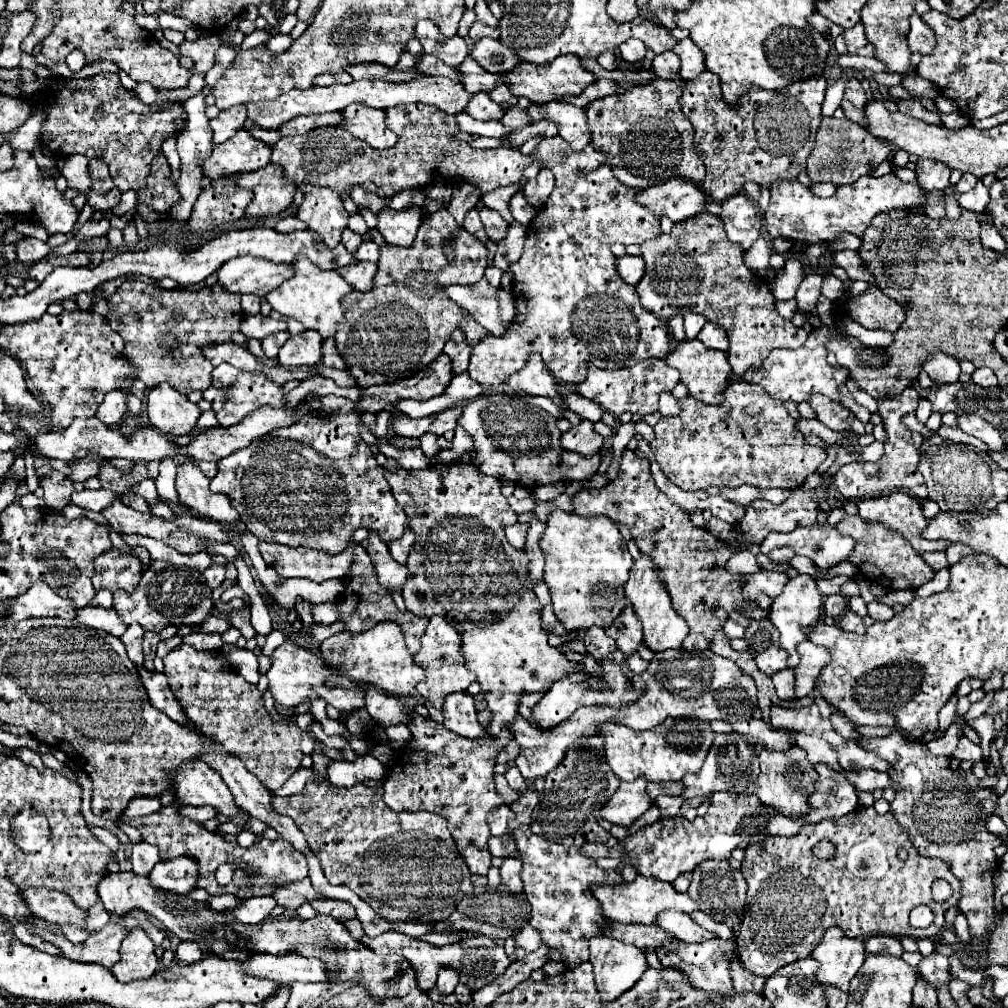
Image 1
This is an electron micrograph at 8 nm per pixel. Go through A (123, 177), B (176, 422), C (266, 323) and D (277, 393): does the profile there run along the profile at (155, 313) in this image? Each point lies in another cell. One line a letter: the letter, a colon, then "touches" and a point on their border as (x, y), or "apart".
A: apart
B: touches (171, 386)
C: touches (240, 323)
D: touches (210, 380)

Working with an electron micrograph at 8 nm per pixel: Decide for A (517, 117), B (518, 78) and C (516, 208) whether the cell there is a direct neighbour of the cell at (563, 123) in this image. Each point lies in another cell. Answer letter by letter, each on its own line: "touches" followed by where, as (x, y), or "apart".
A: touches (528, 116)
B: touches (545, 102)
C: apart

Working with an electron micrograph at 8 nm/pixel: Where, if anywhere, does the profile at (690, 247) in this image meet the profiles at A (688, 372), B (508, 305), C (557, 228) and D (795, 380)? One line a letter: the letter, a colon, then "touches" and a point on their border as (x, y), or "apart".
A: touches (728, 362)
B: apart
C: touches (645, 308)
D: touches (766, 358)

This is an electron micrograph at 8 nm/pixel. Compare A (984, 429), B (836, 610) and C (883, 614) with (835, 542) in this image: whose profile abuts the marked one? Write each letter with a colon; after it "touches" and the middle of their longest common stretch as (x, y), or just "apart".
A: apart
B: apart
C: apart

